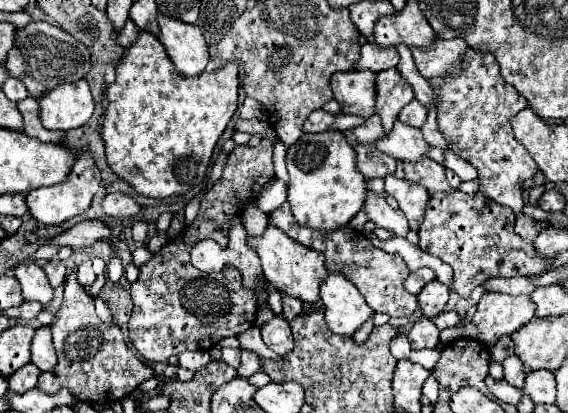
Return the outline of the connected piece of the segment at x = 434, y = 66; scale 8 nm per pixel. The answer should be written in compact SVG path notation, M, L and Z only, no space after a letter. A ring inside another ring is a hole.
M437 38L435 44L429 50L411 50L417 70L429 80L429 78L445 78L449 74L457 74L461 70L461 58L465 56L465 40L453 38L443 40Z

